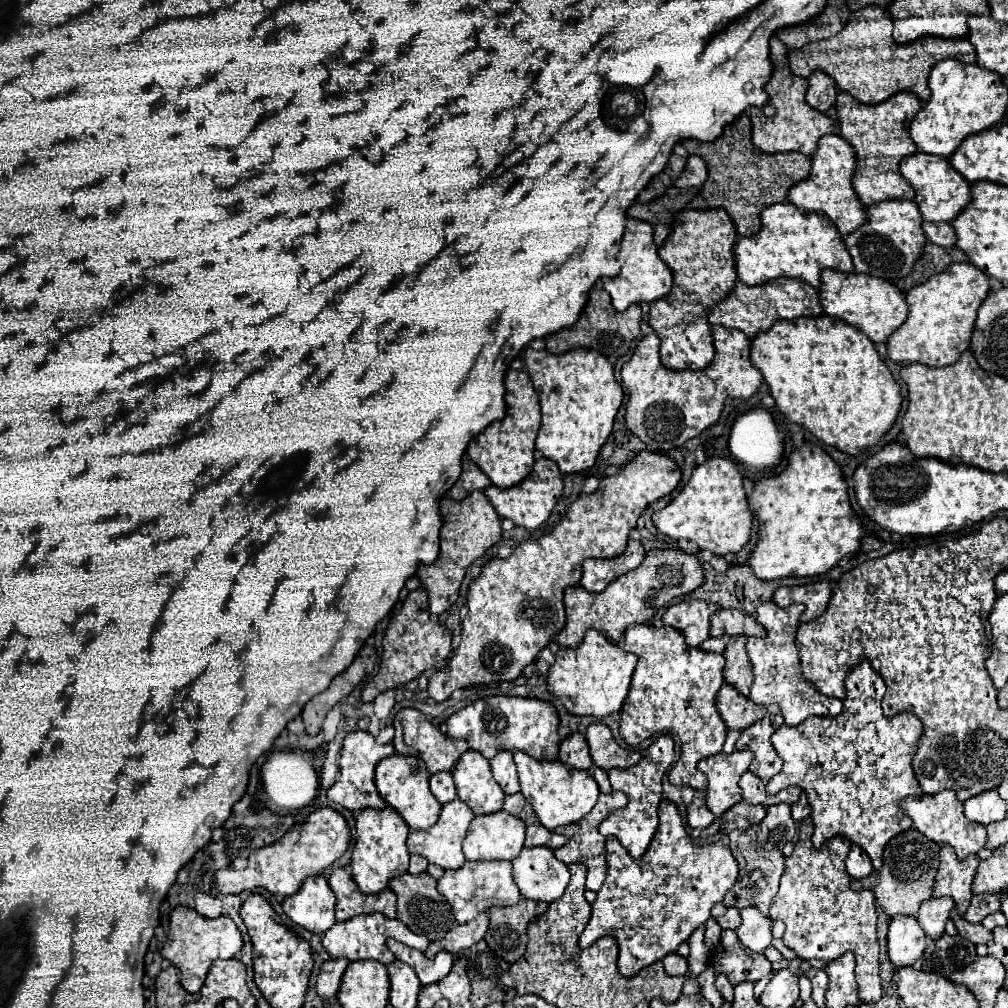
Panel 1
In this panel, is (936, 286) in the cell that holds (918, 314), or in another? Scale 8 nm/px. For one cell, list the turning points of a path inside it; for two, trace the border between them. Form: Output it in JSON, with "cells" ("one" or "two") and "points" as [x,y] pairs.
{"cells":"one","points":[[924,308]]}

